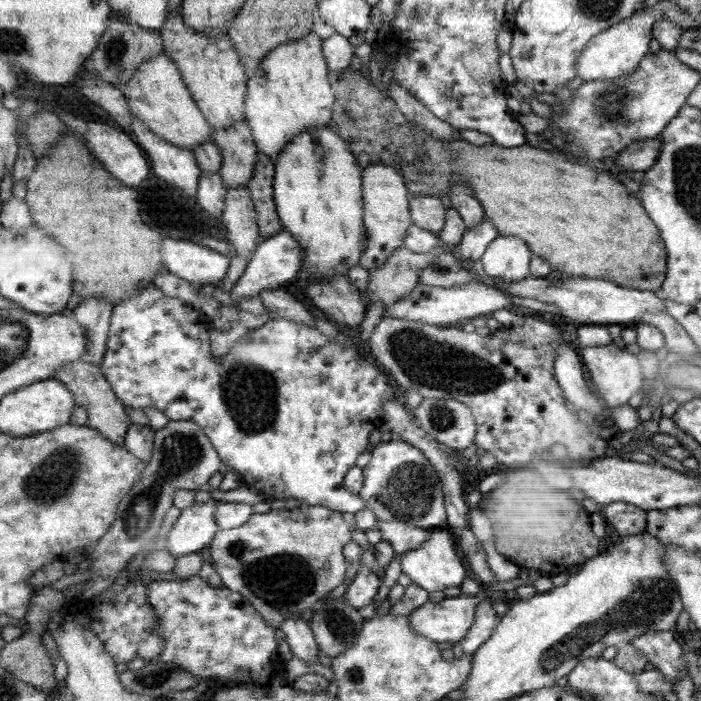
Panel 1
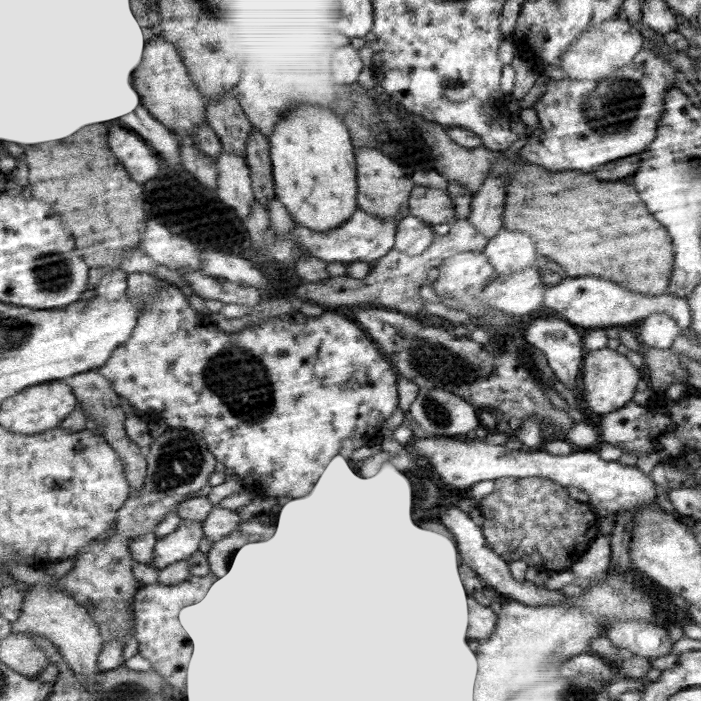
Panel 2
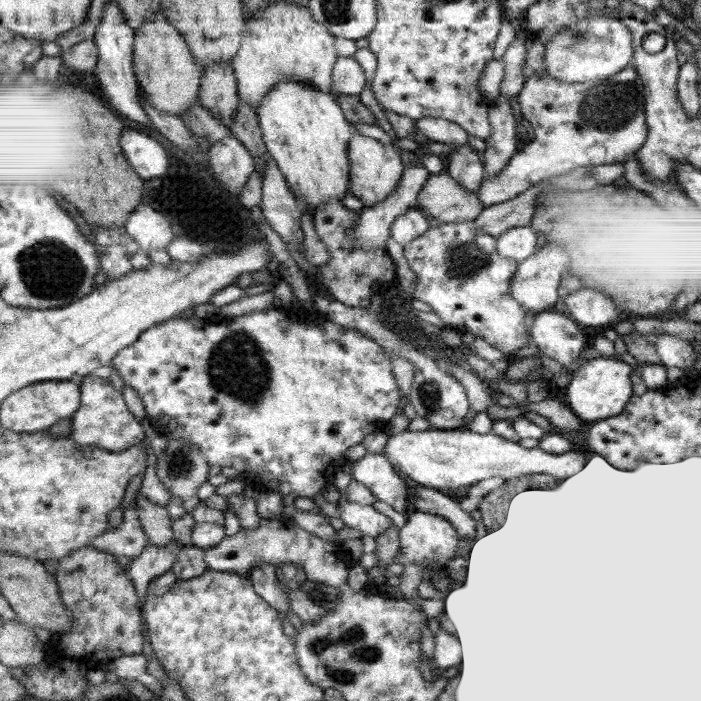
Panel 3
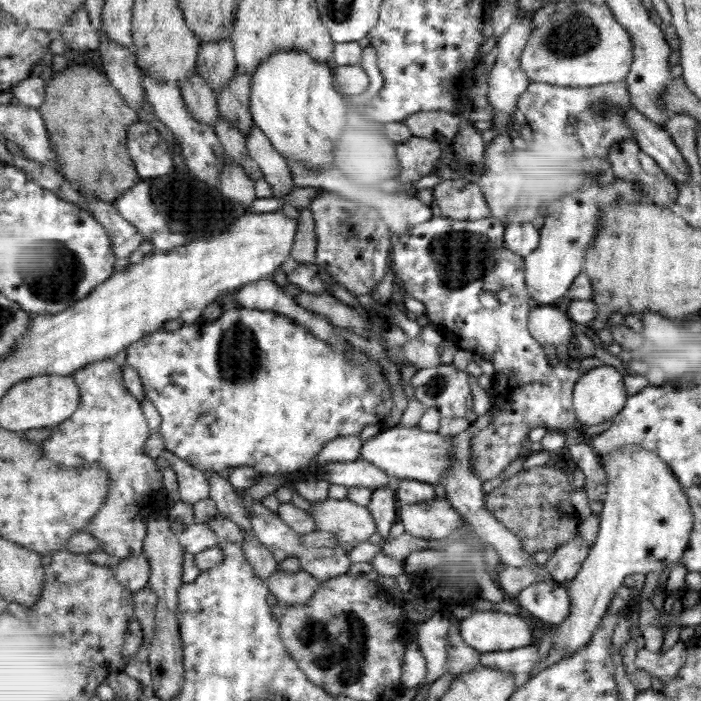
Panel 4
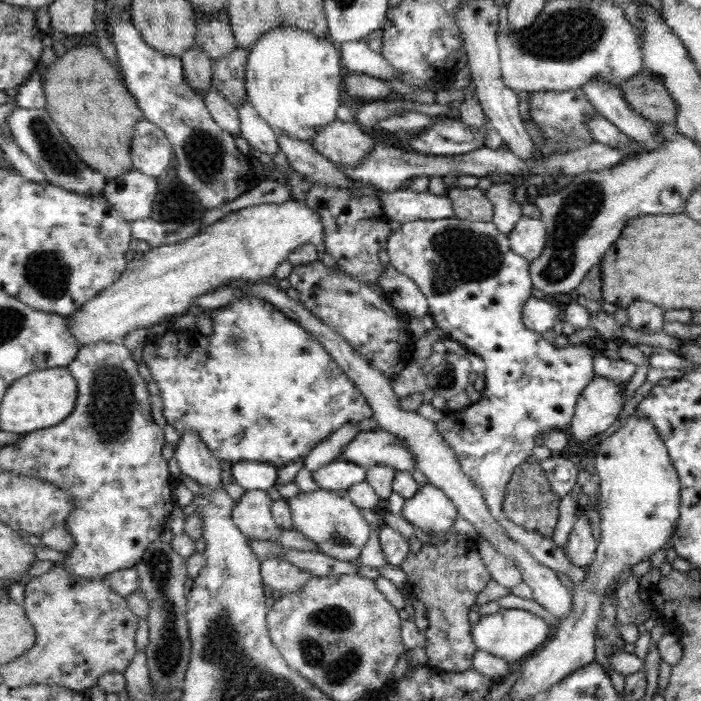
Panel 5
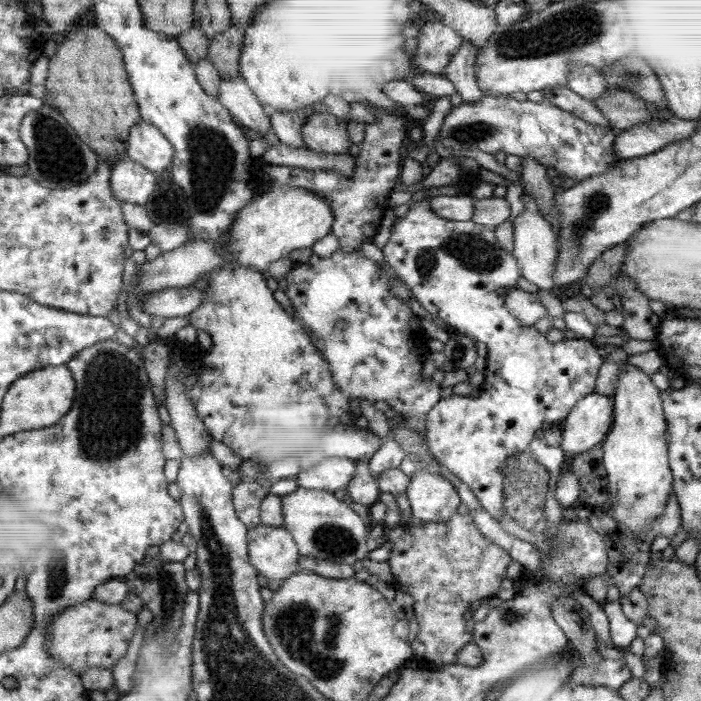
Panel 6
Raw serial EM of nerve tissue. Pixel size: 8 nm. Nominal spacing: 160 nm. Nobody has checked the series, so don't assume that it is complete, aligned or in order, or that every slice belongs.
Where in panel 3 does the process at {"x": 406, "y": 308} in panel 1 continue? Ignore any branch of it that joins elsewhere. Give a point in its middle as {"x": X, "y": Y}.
{"x": 535, "y": 285}

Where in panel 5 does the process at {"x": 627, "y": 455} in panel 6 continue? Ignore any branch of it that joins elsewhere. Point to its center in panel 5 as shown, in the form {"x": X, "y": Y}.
{"x": 639, "y": 488}

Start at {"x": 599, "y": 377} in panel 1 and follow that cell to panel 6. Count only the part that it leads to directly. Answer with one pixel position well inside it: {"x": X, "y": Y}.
{"x": 589, "y": 423}

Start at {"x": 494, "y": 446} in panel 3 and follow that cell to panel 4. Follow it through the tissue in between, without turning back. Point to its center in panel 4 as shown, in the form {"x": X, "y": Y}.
{"x": 407, "y": 453}

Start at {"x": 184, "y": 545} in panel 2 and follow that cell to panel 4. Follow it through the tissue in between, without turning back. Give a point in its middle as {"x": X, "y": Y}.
{"x": 135, "y": 573}

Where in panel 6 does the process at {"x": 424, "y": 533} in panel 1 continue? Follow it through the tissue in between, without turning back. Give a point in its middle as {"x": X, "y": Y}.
{"x": 326, "y": 529}

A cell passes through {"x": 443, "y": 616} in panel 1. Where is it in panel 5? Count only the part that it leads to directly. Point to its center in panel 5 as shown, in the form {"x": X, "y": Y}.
{"x": 509, "y": 635}

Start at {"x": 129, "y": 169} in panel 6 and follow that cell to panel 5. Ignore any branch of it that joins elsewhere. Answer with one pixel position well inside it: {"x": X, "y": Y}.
{"x": 133, "y": 194}

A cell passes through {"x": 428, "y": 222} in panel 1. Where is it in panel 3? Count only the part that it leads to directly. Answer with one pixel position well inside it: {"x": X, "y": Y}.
{"x": 441, "y": 198}

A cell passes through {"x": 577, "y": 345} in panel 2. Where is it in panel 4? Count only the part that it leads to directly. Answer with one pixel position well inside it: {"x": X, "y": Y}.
{"x": 549, "y": 327}

